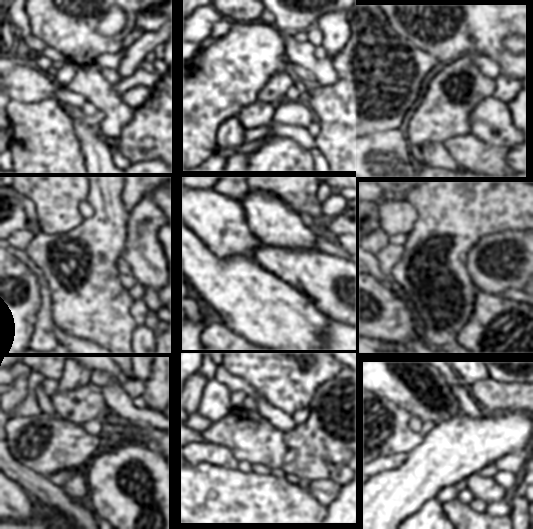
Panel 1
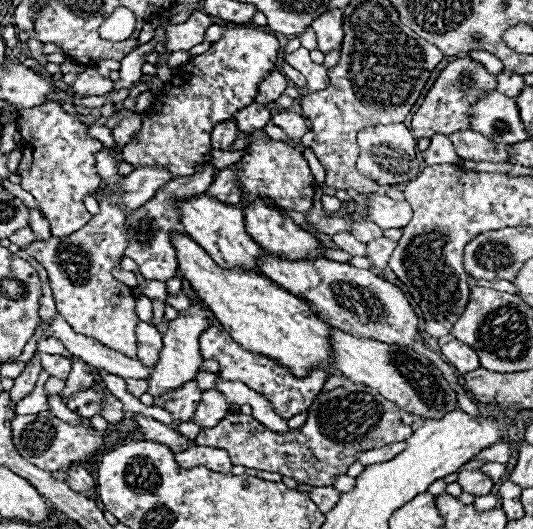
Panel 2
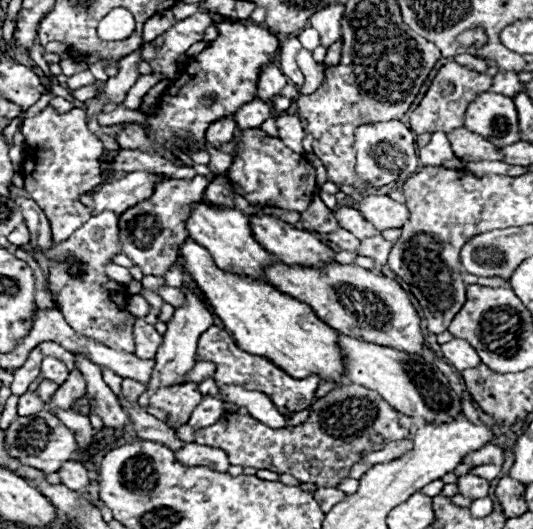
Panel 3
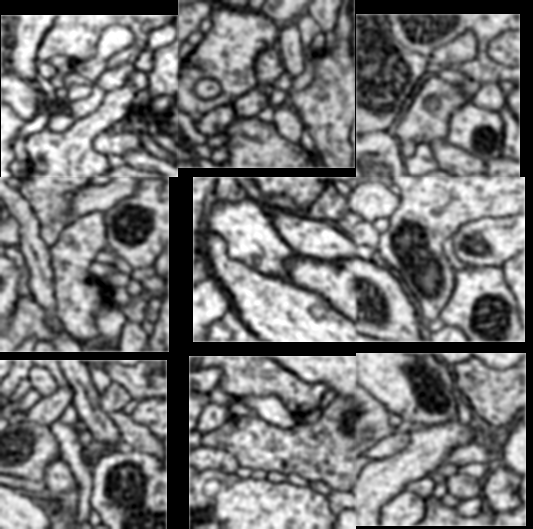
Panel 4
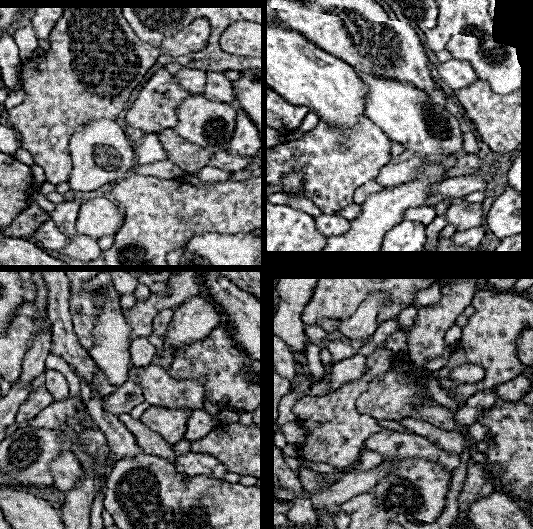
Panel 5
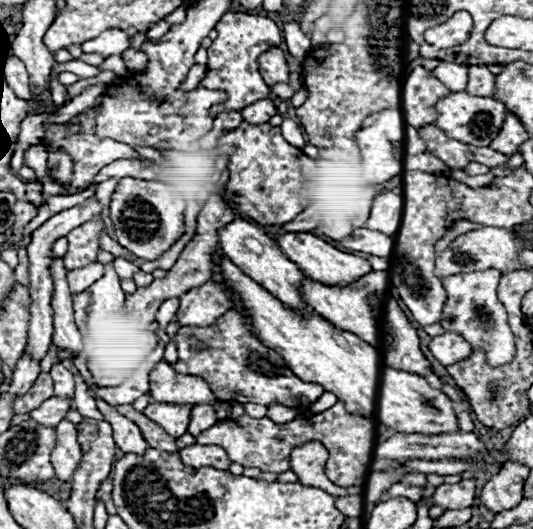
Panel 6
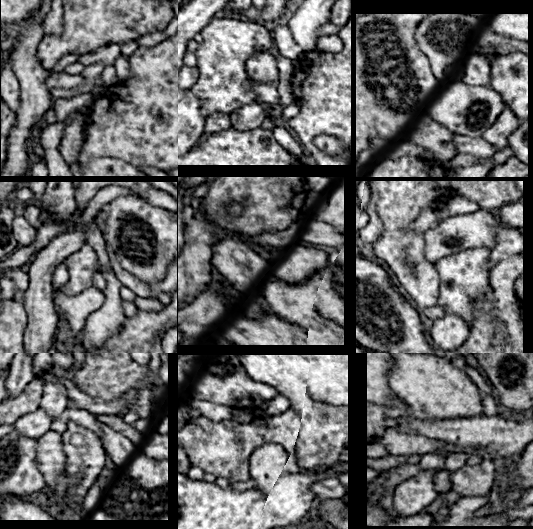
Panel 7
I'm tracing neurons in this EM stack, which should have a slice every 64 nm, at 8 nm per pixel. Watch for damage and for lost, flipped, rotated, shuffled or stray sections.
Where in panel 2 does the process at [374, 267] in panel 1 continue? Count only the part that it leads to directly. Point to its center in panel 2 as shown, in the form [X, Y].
[348, 243]

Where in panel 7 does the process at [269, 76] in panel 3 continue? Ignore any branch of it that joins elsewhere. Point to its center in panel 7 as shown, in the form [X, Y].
[264, 70]

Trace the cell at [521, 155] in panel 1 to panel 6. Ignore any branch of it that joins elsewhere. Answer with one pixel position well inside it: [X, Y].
[488, 157]

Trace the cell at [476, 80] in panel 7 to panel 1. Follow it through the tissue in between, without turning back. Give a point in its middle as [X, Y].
[508, 88]

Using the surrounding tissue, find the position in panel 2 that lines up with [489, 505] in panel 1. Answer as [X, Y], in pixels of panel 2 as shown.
[482, 496]

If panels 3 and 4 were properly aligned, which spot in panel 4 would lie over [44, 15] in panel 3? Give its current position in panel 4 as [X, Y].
[45, 29]

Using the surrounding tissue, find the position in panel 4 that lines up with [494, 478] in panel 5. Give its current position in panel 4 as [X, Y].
[245, 190]

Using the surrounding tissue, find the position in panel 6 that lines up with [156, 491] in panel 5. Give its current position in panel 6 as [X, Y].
[162, 482]

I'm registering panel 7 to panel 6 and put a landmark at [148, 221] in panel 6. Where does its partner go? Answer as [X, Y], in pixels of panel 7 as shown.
[149, 246]

